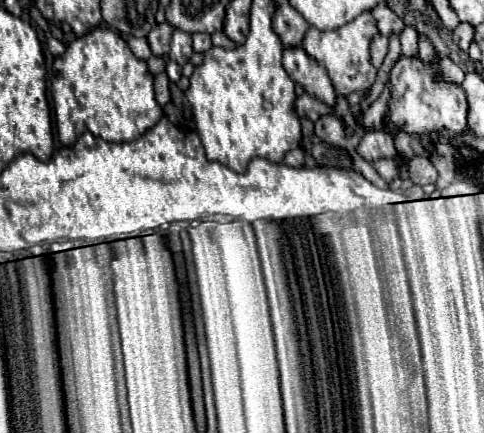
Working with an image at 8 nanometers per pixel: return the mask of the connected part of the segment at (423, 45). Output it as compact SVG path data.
M424 35L418 36L418 50L421 60L426 65L430 65L434 58L435 50L430 40Z

